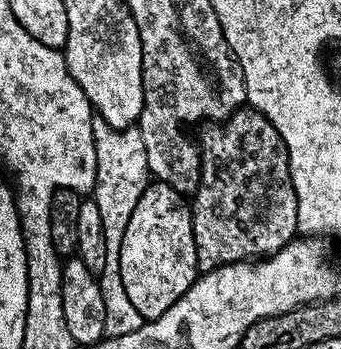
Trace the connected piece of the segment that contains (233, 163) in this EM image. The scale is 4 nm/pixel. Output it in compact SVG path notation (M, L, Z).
M253 108L237 110L225 122L206 124L201 130L202 135L196 138L196 145L202 155L200 184L192 196L199 271L214 270L217 266L227 266L233 262L257 260L293 242L298 234L296 188L292 184L288 152L280 132L276 132L274 125Z

